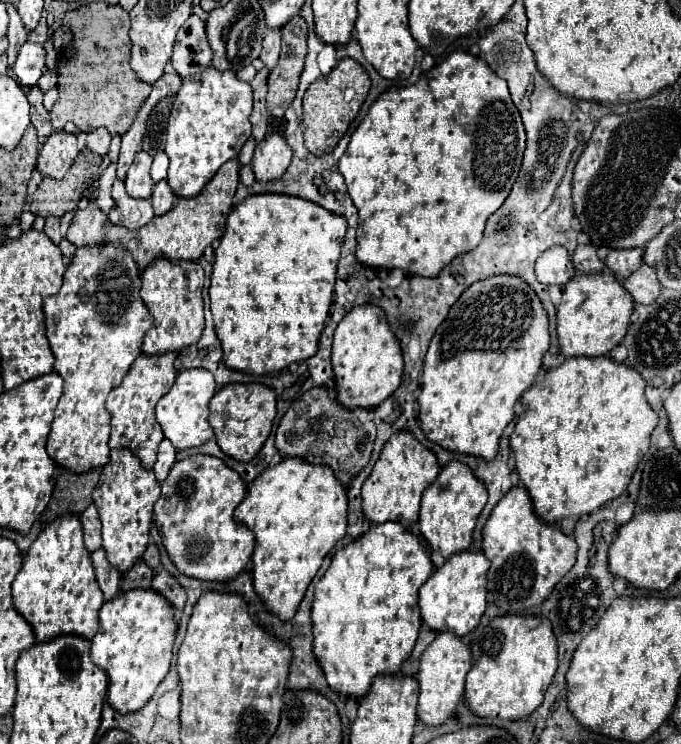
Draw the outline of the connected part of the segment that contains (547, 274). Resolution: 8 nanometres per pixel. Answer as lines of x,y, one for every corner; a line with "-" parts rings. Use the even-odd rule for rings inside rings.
555,245
539,255
535,263
535,273
541,283
563,287
575,275
575,267
569,259
567,249
563,245

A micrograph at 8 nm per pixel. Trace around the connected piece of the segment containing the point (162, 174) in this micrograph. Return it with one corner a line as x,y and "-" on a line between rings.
159,151
155,157
153,157
153,167
151,167
151,179
153,183
161,181
167,177
167,155
163,151

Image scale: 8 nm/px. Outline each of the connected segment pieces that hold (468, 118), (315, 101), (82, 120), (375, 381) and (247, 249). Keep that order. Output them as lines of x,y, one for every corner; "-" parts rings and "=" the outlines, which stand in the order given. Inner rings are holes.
453,51
443,63
435,65
431,71
425,71
421,79
409,87
389,87
383,91
375,103
369,107
367,117
359,123
359,127
351,135
351,143
345,151
345,155
339,161
339,171
345,177
347,191
359,211
359,229
357,229
357,259
371,267
383,267
383,269
403,269
407,275
423,275
423,277
435,277
453,257
471,251
479,245
485,221
491,213
495,213
503,201
507,199
525,151
525,129
521,123
521,115
517,107
511,101
507,81
501,79
495,71
489,71
489,65
481,57
473,57
465,51
=
343,57
335,69
309,85
303,97
303,127
305,127
305,145
313,155
323,155
333,151
339,139
349,129
351,121
357,117
367,93
371,79
367,71
351,57
=
87,3
75,11
67,11
61,25
73,33
73,41
59,53
57,61
59,99
51,109
53,127
62,130
71,121
81,131
105,127
111,135
123,135
151,93
151,85
141,81
129,67
129,13
119,5
=
375,305
353,307
335,329
333,347
333,373
335,389
341,405
353,407
377,407
383,403
401,383
403,353
393,331
389,331
387,315
=
249,195
231,211
225,233
215,249
209,287
215,331
221,339
223,359
231,369
263,375
305,361
317,353
319,335
333,301
335,271
345,231
347,221
341,215
333,215
317,207
317,203
297,199
295,195

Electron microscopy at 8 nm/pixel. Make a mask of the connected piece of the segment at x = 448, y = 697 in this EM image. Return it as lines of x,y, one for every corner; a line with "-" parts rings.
437,635
435,641
421,655
421,665
417,673
419,681
419,705
417,717
425,725
441,725
449,715
453,715
455,707
465,695
465,677
471,669
471,647
465,639
457,639
457,635

